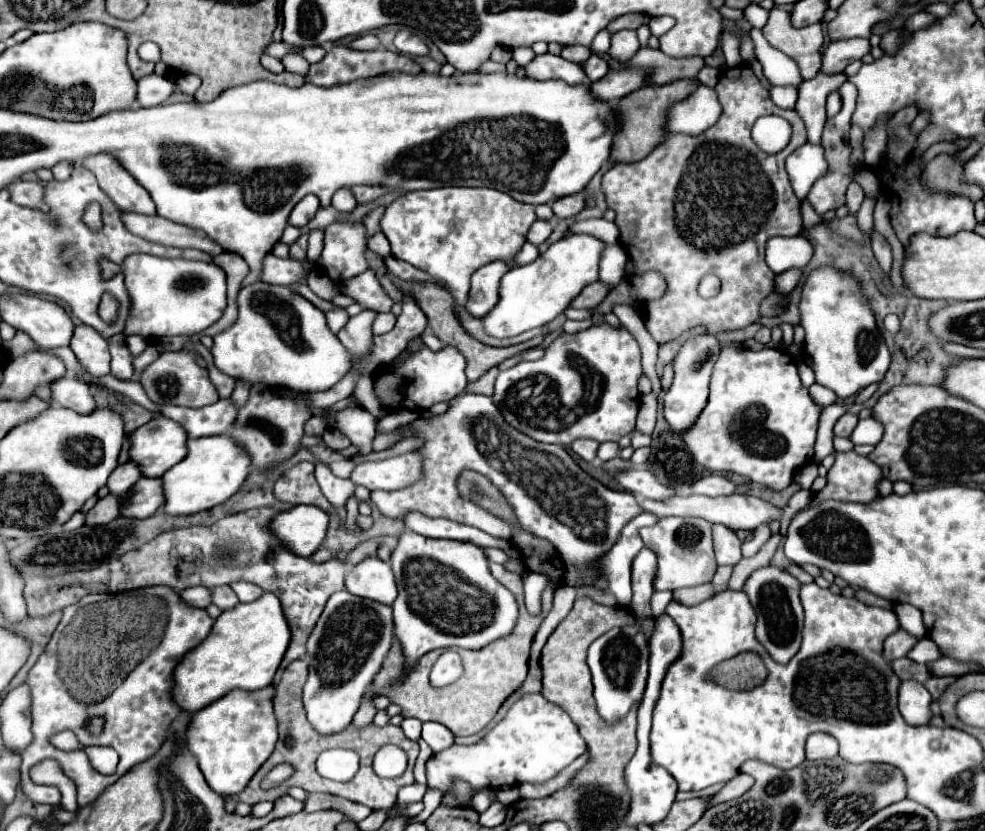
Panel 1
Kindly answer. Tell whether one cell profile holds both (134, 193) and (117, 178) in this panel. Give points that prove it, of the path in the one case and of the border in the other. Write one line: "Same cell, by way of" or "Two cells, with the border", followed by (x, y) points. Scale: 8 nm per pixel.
Same cell, by way of (125, 182)

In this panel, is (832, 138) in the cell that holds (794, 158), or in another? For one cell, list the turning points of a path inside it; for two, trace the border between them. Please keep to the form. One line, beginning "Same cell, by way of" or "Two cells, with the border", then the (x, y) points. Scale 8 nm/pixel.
Two cells, with the border (806, 198), (808, 190), (811, 190), (811, 187), (821, 177), (824, 177), (828, 171), (828, 163), (821, 144)

